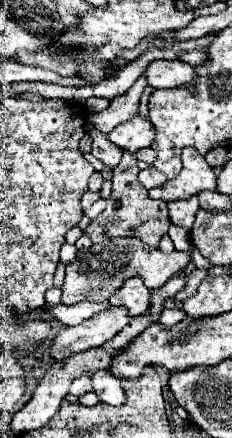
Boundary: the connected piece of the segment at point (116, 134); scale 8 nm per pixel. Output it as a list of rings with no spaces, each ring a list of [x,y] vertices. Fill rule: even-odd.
[[[136,115],[132,121],[118,125],[108,135],[108,139],[112,139],[124,151],[136,153],[138,149],[152,145],[152,141],[154,141],[154,129],[152,129],[150,121],[146,121],[140,115]]]

